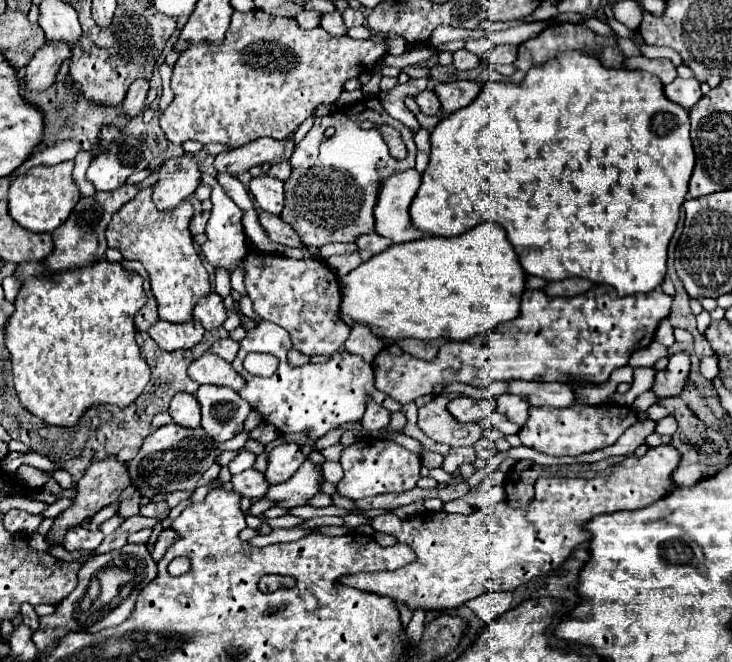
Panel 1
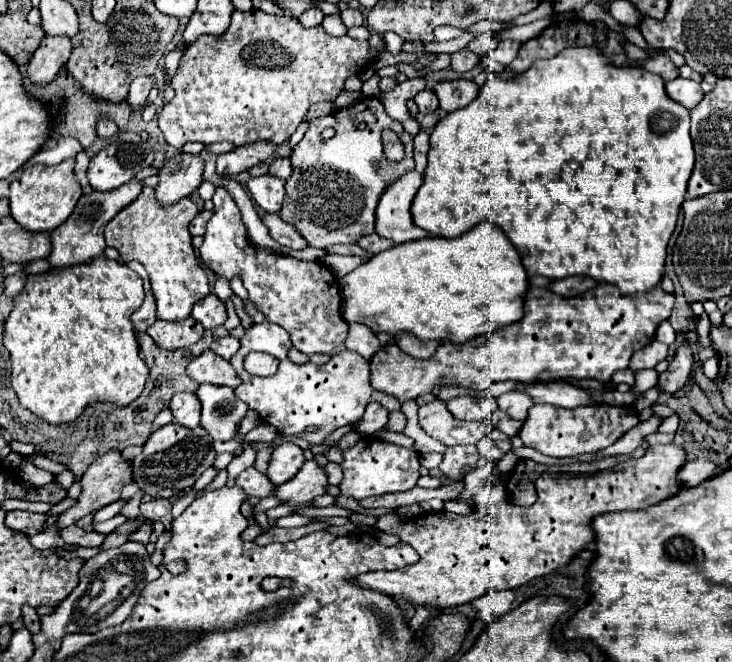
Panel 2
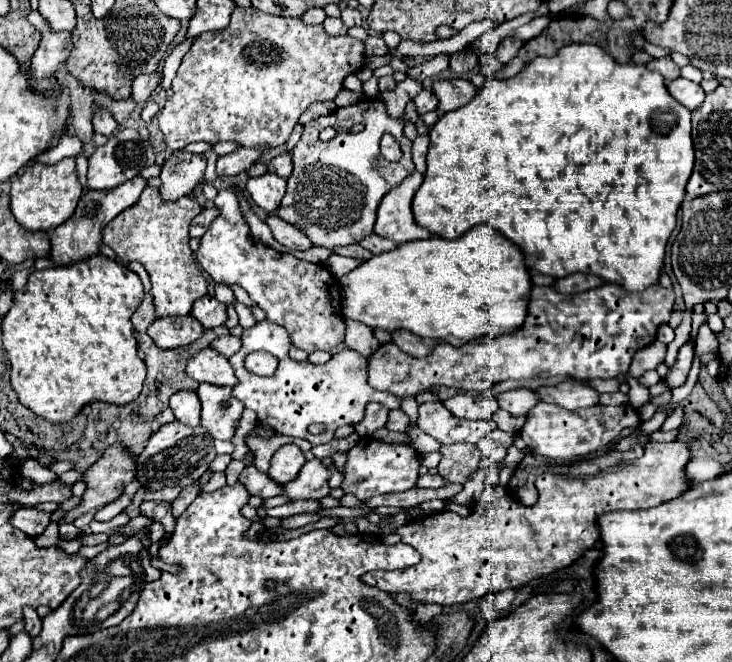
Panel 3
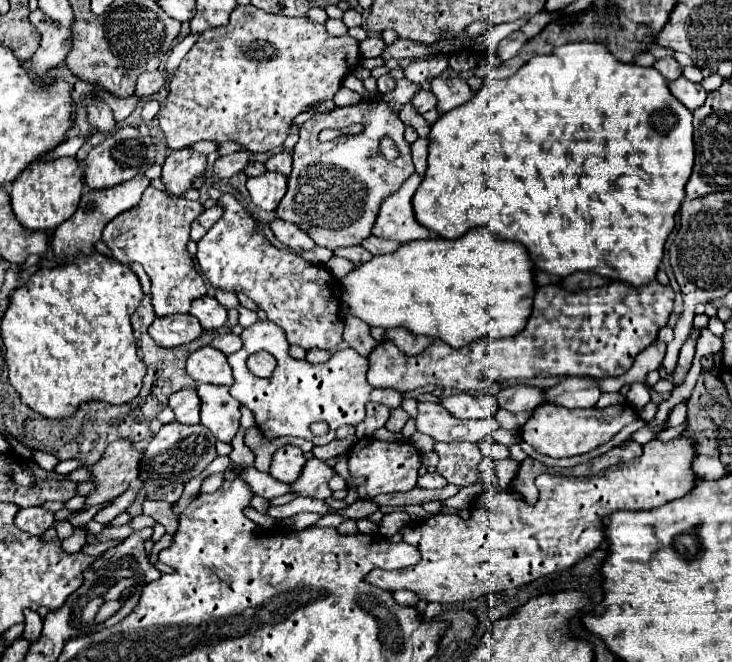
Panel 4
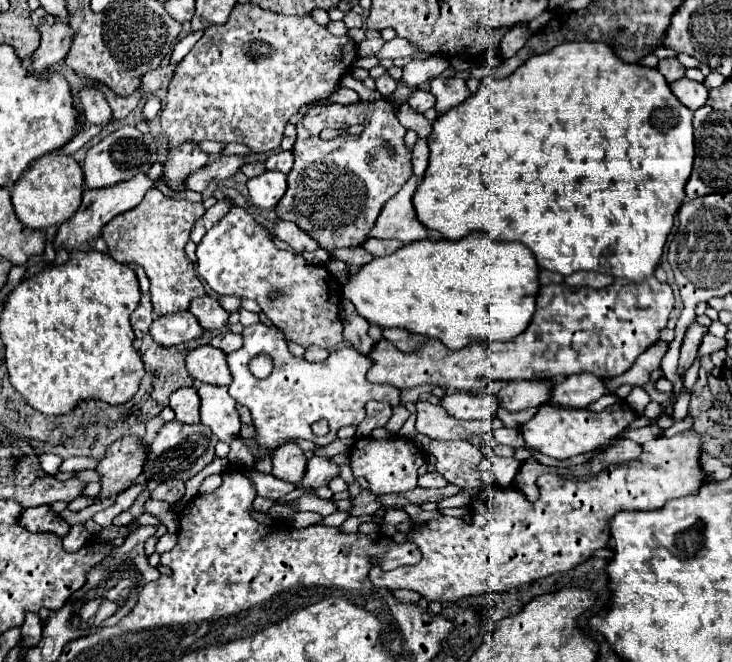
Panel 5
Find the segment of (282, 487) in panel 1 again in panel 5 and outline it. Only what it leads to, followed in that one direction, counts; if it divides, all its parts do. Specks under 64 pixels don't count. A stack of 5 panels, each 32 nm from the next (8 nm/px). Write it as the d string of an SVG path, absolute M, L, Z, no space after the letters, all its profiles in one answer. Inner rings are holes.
M312 456L308 460L308 470L304 480L298 486L312 486L316 490L316 496L320 498L332 498L332 490L328 488L328 482L340 474L340 466L334 464L326 456Z

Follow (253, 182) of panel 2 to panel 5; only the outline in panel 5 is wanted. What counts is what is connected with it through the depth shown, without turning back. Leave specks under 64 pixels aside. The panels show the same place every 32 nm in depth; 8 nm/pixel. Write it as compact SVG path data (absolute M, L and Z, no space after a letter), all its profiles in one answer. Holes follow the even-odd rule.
M266 170L264 174L248 180L248 190L250 190L252 202L258 208L272 210L286 192L286 174L278 170L276 172Z

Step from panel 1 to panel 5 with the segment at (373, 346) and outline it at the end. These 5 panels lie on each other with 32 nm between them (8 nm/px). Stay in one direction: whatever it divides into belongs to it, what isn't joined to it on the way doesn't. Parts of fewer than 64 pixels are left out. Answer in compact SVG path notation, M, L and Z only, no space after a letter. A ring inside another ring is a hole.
M342 300L342 308L340 308L340 314L342 314L342 322L344 322L344 338L362 354L368 354L374 346L374 340L368 336L368 322L366 318L362 318L356 308L348 302L348 300Z

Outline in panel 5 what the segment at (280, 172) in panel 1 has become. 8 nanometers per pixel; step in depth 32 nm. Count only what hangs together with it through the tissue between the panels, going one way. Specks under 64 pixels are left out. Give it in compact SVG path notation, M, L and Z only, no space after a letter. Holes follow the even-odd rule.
M278 152L278 162L276 162L276 170L288 174L292 170L292 164L294 164L294 156L292 152Z

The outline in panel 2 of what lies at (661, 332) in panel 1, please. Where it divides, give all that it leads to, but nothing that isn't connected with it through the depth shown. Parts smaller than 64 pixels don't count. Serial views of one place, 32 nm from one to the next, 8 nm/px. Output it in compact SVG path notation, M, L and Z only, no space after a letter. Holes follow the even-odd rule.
M662 322L662 326L658 326L656 340L664 342L664 344L672 344L674 338L676 338L676 332L674 332L674 328L670 326L670 322Z

